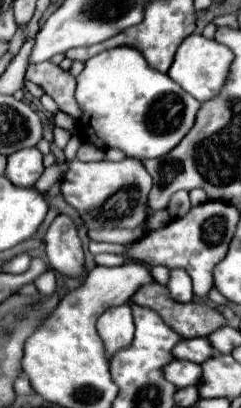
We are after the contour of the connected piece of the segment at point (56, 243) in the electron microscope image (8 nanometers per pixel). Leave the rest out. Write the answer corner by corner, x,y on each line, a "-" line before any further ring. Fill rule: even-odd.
60,213
52,221
52,225
44,235
44,243
46,243
46,255
58,273
76,279
86,271
82,243
78,239
74,221
68,215

